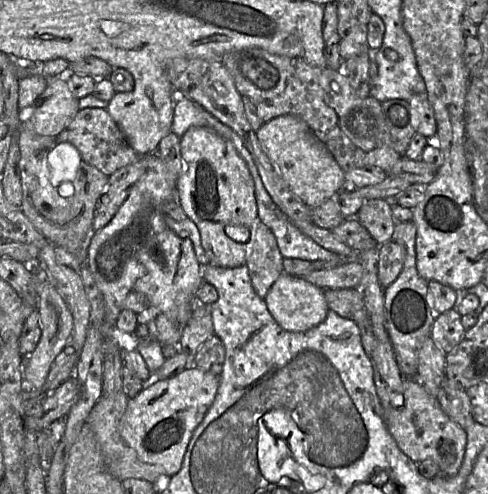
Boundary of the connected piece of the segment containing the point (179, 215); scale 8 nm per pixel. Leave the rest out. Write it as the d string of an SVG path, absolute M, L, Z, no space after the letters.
M178 190L174 200L167 200L160 204L160 213L169 230L181 238L188 238L193 244L196 258L201 266L209 263L203 246L200 233L195 223L185 214L179 202Z

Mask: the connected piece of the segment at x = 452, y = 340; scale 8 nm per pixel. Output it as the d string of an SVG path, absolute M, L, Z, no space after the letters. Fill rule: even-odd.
M455 309L437 315L431 329L434 343L447 355L462 341L465 328L459 312Z

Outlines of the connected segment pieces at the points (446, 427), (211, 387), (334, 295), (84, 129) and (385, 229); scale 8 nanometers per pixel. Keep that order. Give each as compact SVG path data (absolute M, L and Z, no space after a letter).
M408 379L405 381L403 403L399 406L391 406L390 408L383 409L383 420L398 447L412 461L421 462L427 459L433 460L438 464L439 469L444 472L445 476L451 477L457 474L464 460L467 432L445 414L437 398L430 395L416 379Z
M191 365L171 378L143 388L128 401L119 425L122 439L142 462L155 466L160 474L172 477L181 468L193 431L215 399L219 381L219 375Z
M357 288L325 289L323 292L330 310L356 324L369 322L363 295Z
M107 108L79 110L71 123L56 138L59 144L72 144L79 151L84 162L94 166L108 177L118 169L128 166L140 158L140 155L127 142Z
M370 199L364 201L356 215L378 246L393 239L396 223L391 207L385 199Z

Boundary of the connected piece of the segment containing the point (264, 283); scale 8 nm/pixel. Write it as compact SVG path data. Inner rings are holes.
M260 220L250 228L246 242L246 265L257 295L265 297L284 272L283 259L272 231Z

